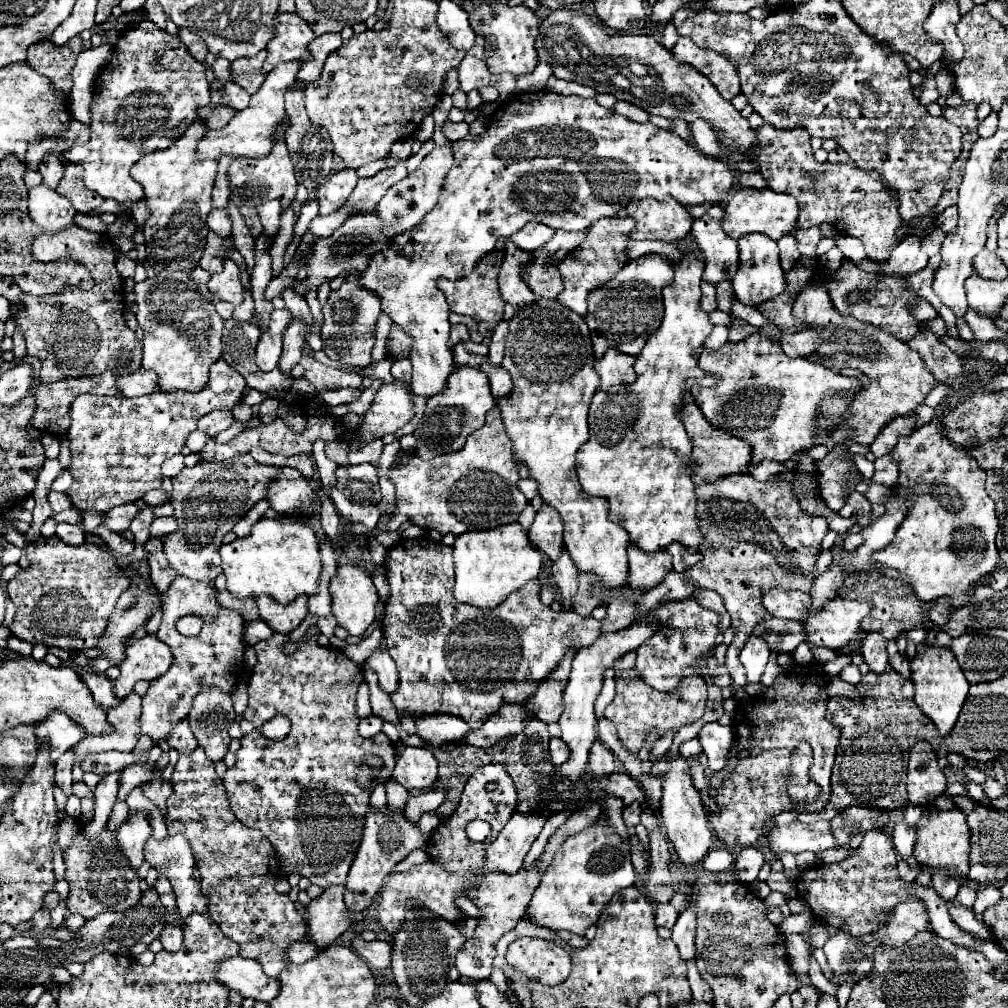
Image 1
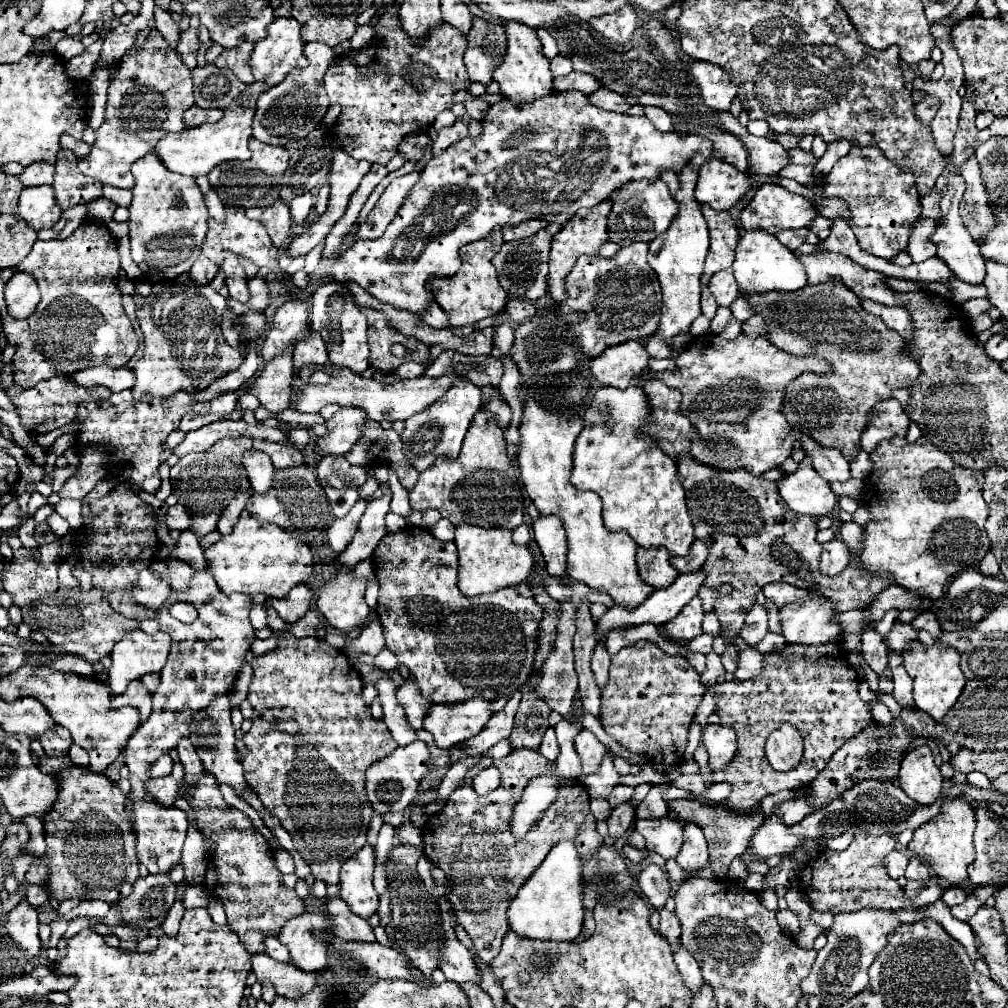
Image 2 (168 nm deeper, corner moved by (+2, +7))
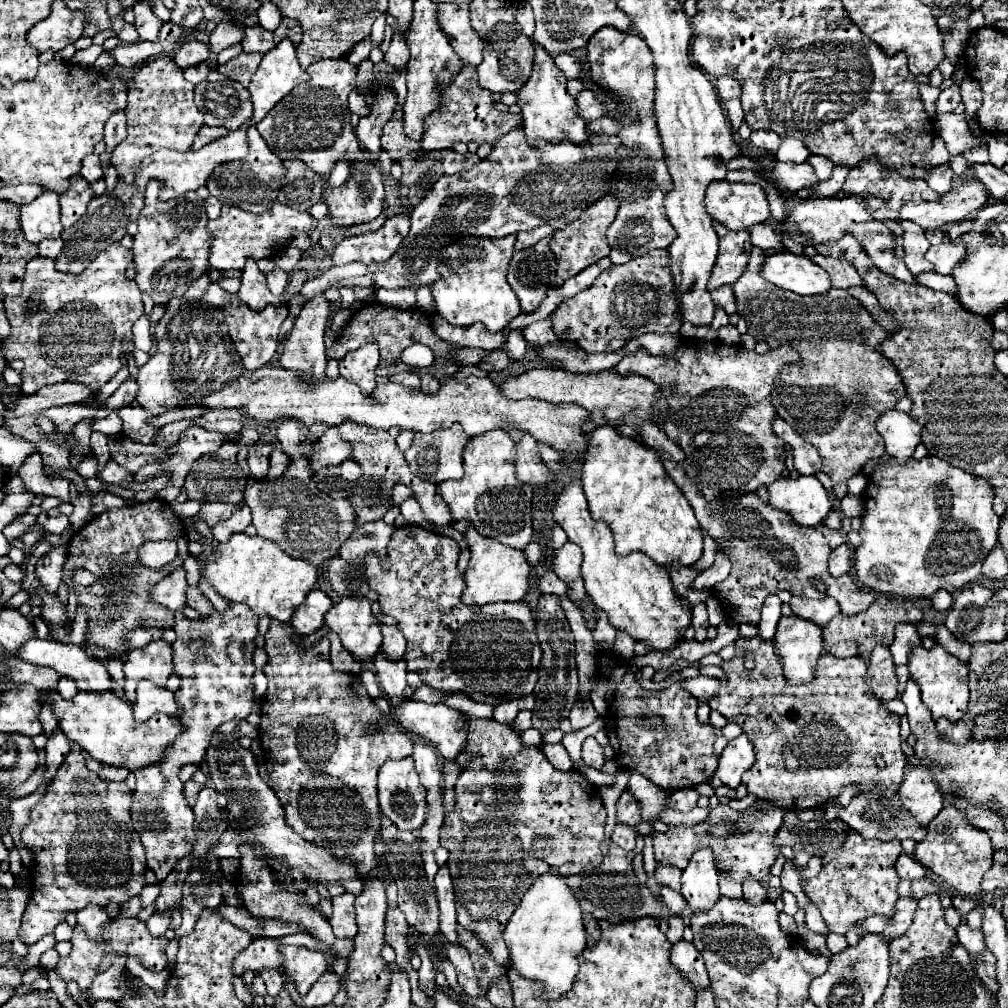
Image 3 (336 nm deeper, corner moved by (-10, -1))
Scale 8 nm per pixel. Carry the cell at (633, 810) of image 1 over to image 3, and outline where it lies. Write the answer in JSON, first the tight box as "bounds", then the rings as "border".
{"bounds":[611,824,635,850],"border":[[[617,824],[611,840],[613,840],[613,844],[617,844],[623,850],[633,850],[635,848],[635,828],[625,826],[625,824]]]}

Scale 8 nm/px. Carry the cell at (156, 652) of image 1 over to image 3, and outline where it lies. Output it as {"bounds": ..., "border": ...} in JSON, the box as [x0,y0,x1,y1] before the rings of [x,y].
{"bounds":[125,640,173,684],"border":[[[157,640],[145,648],[131,650],[125,658],[125,680],[153,680],[165,684],[173,672],[173,648],[171,644]]]}

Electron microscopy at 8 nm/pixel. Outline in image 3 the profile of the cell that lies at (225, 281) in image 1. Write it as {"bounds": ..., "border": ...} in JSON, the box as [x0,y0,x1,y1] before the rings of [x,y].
{"bounds":[239,258,283,310],"border":[[[251,258],[247,260],[247,264],[243,268],[239,298],[245,304],[249,304],[249,308],[253,308],[253,310],[263,310],[267,304],[283,304],[277,296],[271,294],[271,290],[267,288],[265,274],[257,268],[256,261]]]}

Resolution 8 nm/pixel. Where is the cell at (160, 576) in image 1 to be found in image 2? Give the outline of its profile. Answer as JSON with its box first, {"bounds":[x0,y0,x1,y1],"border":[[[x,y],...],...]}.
{"bounds":[165,558,193,588],"border":[[[169,558],[169,560],[165,560],[165,566],[167,566],[169,578],[171,578],[171,588],[187,588],[189,586],[189,580],[193,576],[191,564],[177,560],[177,558]]]}

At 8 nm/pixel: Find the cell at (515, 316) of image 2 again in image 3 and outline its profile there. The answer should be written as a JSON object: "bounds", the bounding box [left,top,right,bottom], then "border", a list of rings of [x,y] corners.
{"bounds":[523,318,559,348],"border":[[[549,318],[533,322],[531,326],[527,326],[523,330],[523,334],[525,334],[525,340],[531,342],[531,344],[535,344],[537,348],[543,348],[547,344],[557,344],[559,342],[559,338],[555,336],[555,332],[551,328],[551,320]]]}

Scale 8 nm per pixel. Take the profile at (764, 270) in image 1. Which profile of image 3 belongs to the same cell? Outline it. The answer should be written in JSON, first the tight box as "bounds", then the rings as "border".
{"bounds":[761,252,833,296],"border":[[[791,252],[769,254],[761,274],[771,284],[783,290],[791,290],[799,296],[825,294],[833,288],[831,278],[827,276],[827,272],[823,272],[823,268],[811,264],[809,258]]]}

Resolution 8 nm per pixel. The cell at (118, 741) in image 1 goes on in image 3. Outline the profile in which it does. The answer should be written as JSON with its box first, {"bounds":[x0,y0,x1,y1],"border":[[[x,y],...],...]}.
{"bounds":[131,680,177,722],"border":[[[143,680],[139,684],[141,686],[137,686],[137,700],[131,705],[137,722],[147,721],[160,713],[175,716],[177,702],[175,702],[173,692],[169,692],[163,686],[151,684],[149,680]]]}

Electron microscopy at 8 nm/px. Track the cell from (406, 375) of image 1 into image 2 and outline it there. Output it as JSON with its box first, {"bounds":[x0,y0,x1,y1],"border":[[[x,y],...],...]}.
{"bounds":[395,362,425,378],"border":[[[403,362],[397,370],[395,370],[395,374],[399,376],[399,378],[417,378],[417,376],[421,376],[425,370],[423,370],[423,366],[421,364],[417,364],[417,362]]]}

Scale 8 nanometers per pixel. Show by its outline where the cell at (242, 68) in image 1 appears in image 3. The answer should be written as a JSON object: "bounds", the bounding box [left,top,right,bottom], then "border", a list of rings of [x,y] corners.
{"bounds":[219,54,261,88],"border":[[[239,54],[235,58],[231,58],[227,64],[219,64],[219,72],[231,80],[237,80],[241,82],[245,88],[253,76],[253,72],[257,70],[261,62],[261,54]]]}

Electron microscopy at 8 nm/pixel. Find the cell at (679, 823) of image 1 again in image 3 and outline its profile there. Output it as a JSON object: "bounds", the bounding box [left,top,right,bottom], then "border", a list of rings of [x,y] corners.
{"bounds":[681,848,721,912],"border":[[[703,848],[695,852],[681,876],[681,894],[687,900],[691,912],[707,912],[715,906],[721,896],[717,878],[719,874],[711,850]]]}

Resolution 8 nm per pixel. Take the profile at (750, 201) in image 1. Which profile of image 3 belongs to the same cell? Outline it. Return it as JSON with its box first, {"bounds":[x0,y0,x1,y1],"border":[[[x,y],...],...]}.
{"bounds":[785,196,915,284],"border":[[[845,196],[845,198],[823,198],[823,200],[797,200],[795,210],[791,210],[789,218],[785,218],[785,226],[789,230],[789,234],[799,242],[805,244],[807,240],[815,240],[815,242],[829,242],[829,240],[839,240],[845,234],[853,234],[861,248],[867,252],[867,256],[873,260],[873,264],[897,278],[897,280],[905,280],[909,284],[915,284],[913,274],[907,270],[905,262],[899,260],[899,256],[895,256],[895,240],[893,240],[893,232],[887,228],[887,224],[873,220],[873,216],[869,214],[869,210],[865,208],[863,200],[859,200],[859,196]]]}

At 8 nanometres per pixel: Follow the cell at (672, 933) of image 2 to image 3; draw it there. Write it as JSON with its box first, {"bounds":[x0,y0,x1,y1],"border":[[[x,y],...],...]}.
{"bounds":[671,942,709,994],"border":[[[677,942],[671,950],[671,964],[677,972],[681,972],[695,988],[695,994],[699,992],[699,988],[707,988],[709,986],[709,976],[703,964],[703,958],[699,954],[699,950],[691,944],[691,942]]]}

